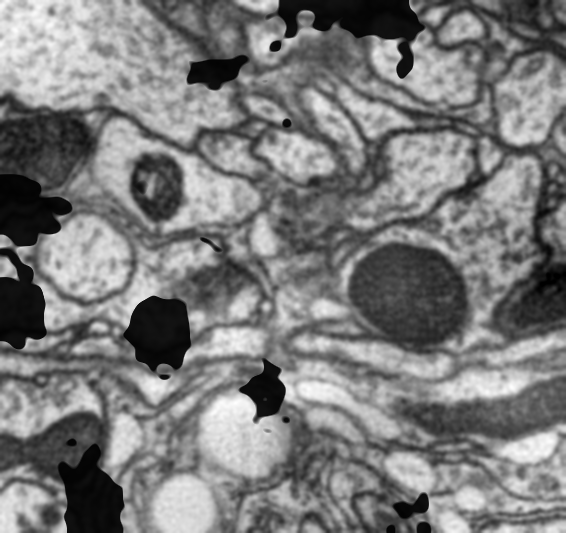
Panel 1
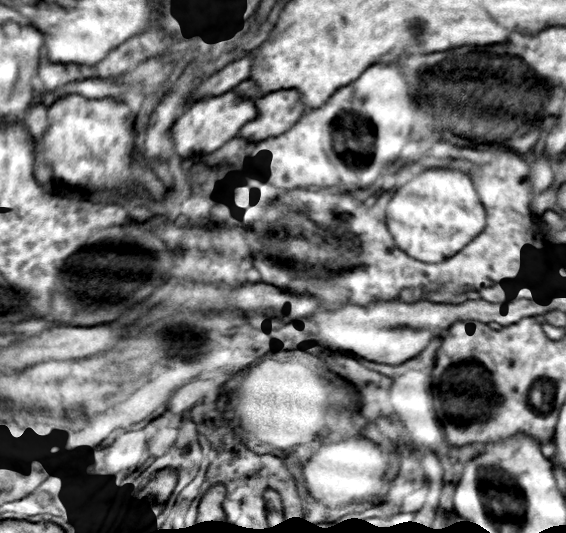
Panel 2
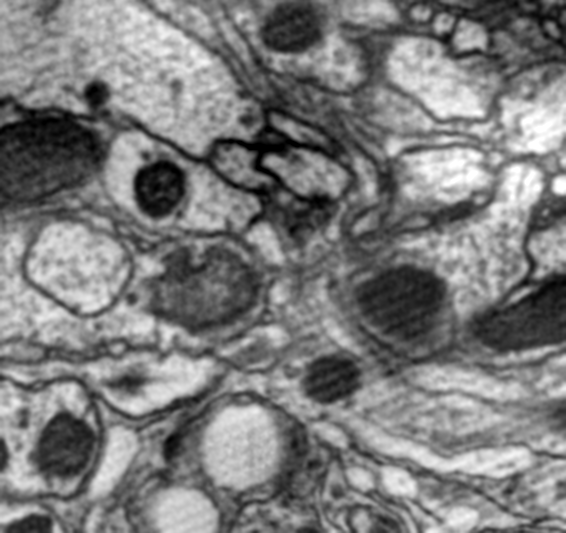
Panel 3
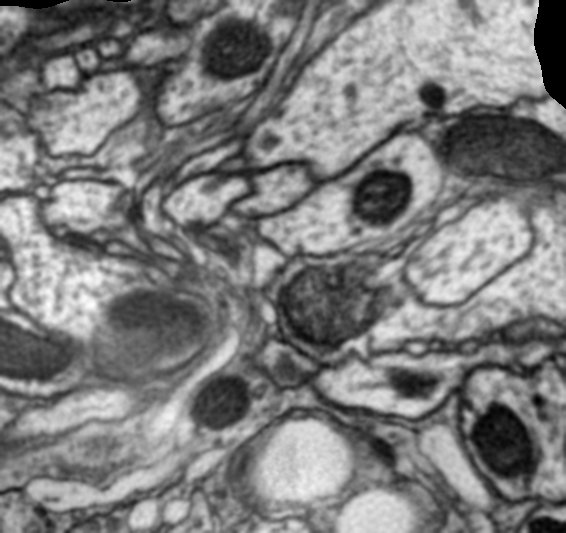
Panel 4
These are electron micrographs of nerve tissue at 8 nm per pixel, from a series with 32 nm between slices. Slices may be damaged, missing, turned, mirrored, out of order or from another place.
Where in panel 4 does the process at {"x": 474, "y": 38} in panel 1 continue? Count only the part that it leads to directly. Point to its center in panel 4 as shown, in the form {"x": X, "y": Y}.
{"x": 60, "y": 72}

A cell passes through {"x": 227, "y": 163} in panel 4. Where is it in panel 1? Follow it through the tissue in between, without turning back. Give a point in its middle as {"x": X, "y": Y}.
{"x": 253, "y": 129}

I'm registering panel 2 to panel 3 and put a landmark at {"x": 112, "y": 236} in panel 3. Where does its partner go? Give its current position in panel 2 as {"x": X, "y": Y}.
{"x": 401, "y": 189}

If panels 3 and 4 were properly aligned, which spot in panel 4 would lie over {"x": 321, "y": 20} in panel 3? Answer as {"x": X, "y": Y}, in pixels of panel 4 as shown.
{"x": 208, "y": 50}

